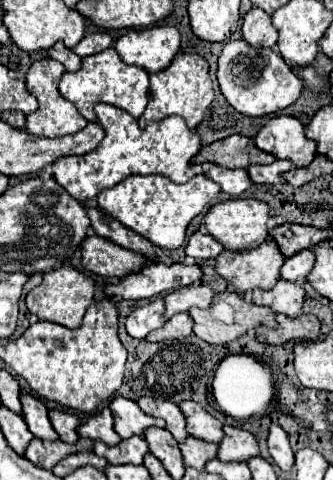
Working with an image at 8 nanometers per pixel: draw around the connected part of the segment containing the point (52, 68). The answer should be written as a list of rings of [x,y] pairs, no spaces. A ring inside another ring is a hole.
[[[38,60],[34,62],[34,66],[30,66],[28,76],[26,76],[26,88],[32,96],[36,96],[38,100],[38,110],[26,116],[26,126],[24,130],[32,136],[40,136],[40,138],[56,138],[56,136],[66,136],[66,134],[76,134],[80,132],[88,120],[84,116],[80,116],[80,112],[76,110],[76,106],[68,100],[64,100],[58,92],[58,82],[64,74],[64,66],[56,64],[56,60]]]

